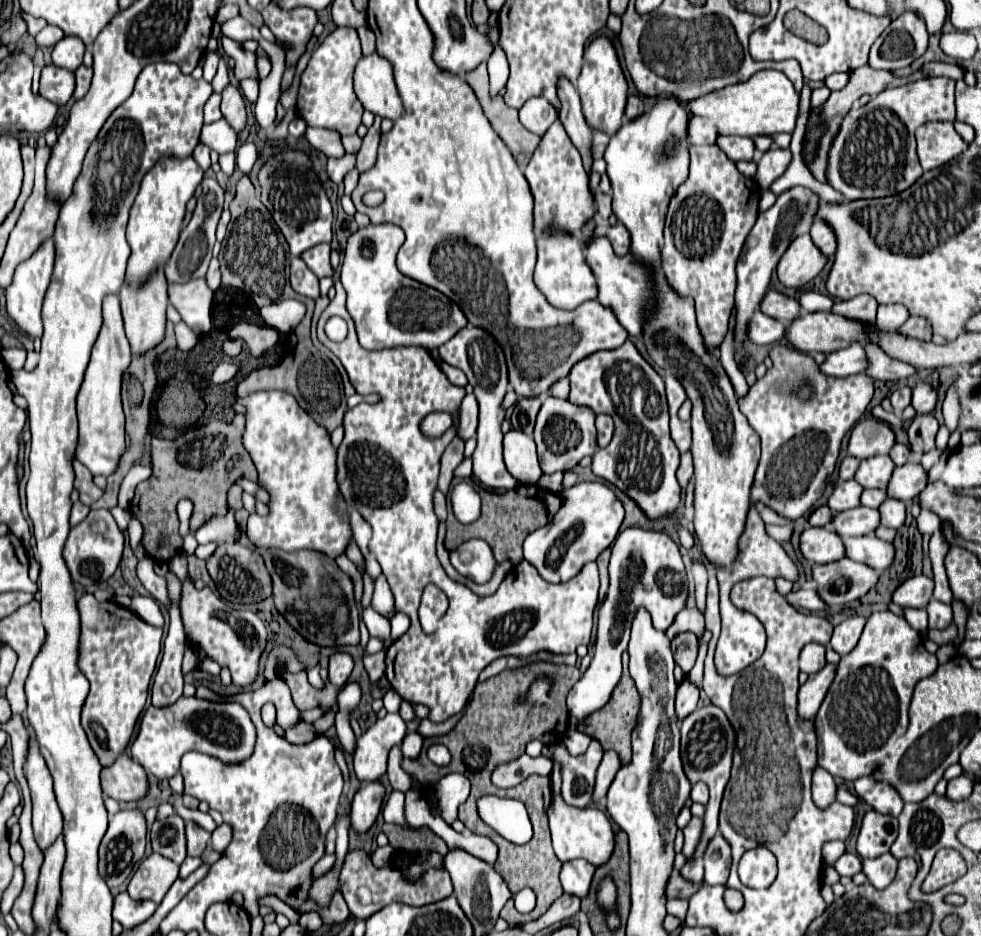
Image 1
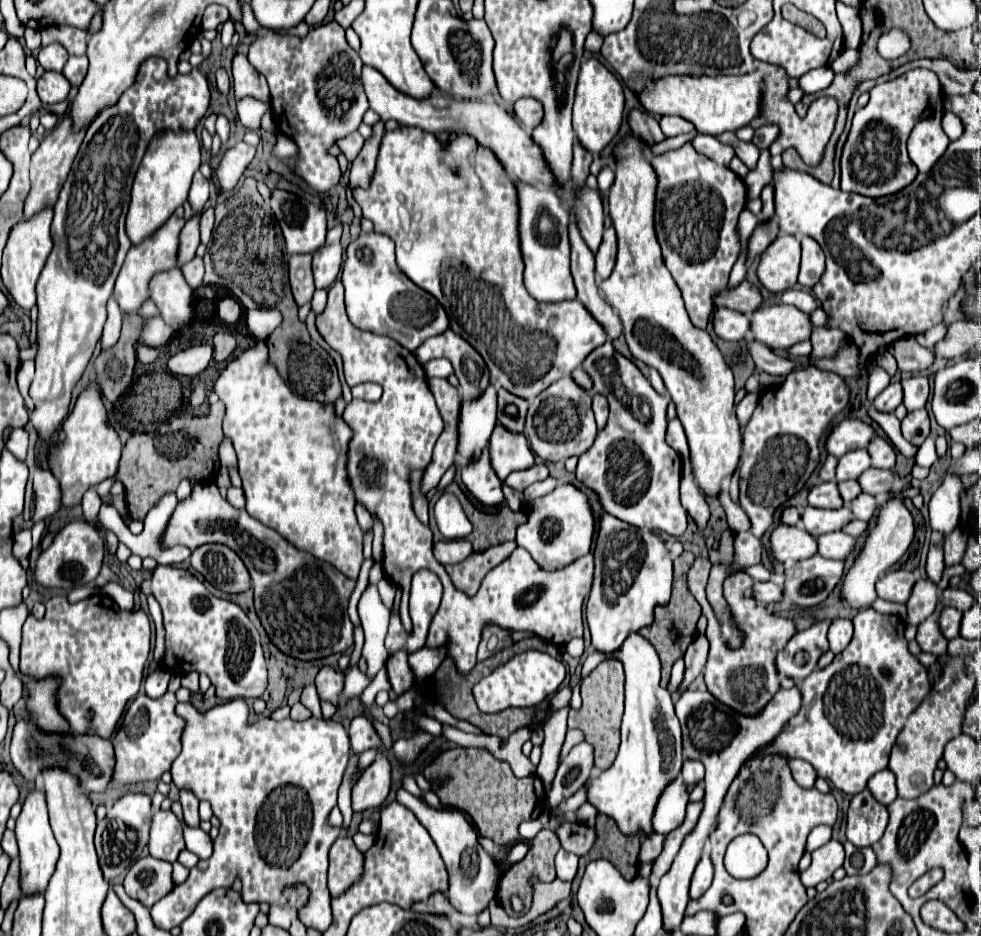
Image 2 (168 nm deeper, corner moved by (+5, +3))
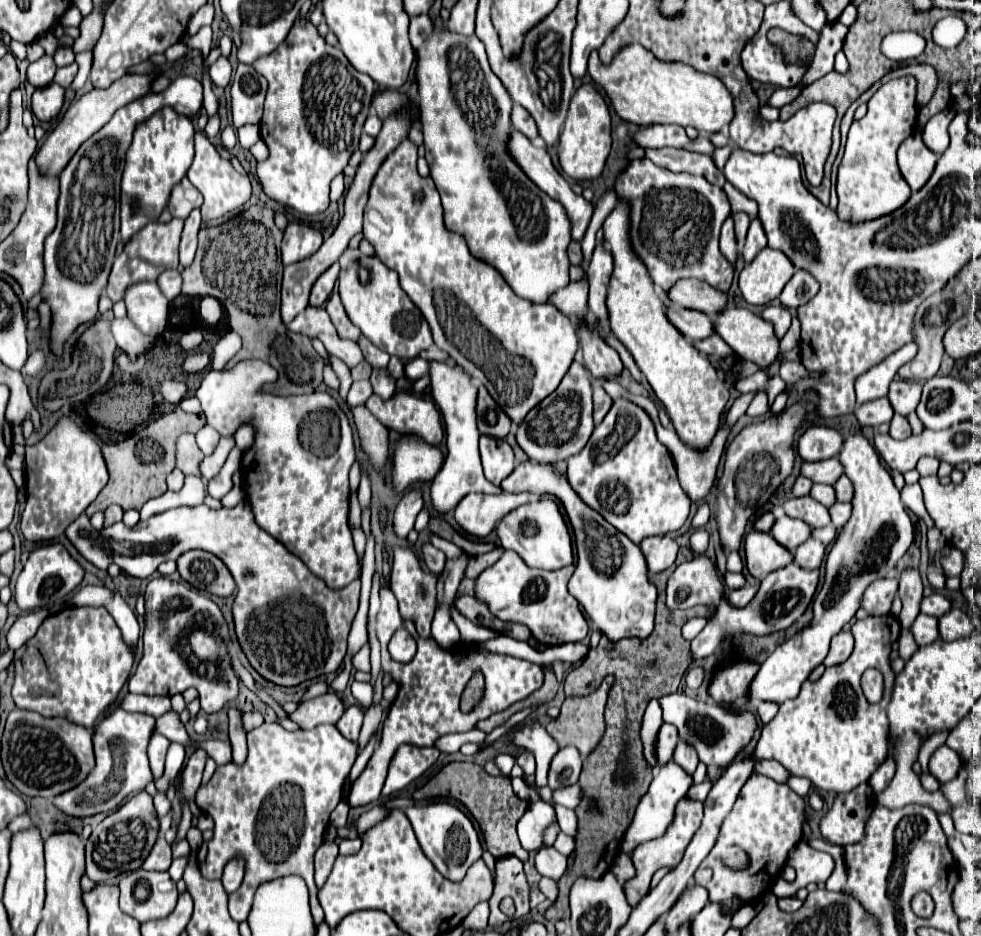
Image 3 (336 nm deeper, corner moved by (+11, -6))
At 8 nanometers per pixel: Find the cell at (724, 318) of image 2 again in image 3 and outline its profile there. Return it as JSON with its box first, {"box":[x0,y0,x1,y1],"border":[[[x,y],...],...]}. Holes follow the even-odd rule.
{"box":[666,309,714,343],"border":[[[666,309],[666,315],[668,319],[676,325],[676,329],[690,341],[690,343],[696,343],[696,341],[702,341],[702,339],[708,339],[710,335],[714,335],[714,321],[700,313],[700,311],[690,311],[690,309],[680,309],[680,311],[674,311],[674,309]]]}

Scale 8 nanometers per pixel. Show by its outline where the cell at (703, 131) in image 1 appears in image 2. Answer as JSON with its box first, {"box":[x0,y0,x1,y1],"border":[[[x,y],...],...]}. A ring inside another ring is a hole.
{"box":[660,116,694,136],"border":[[[662,116],[660,128],[662,128],[662,132],[664,132],[666,136],[678,136],[678,134],[690,132],[694,126],[692,126],[688,120],[680,118],[680,116]]]}

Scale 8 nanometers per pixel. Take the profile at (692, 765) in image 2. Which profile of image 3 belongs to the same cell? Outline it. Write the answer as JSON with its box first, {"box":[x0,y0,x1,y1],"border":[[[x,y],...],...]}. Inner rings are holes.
{"box":[674,741,698,775],"border":[[[680,741],[678,747],[676,747],[676,751],[674,751],[674,763],[682,765],[682,769],[688,775],[692,775],[696,771],[696,767],[698,767],[698,755],[696,755],[694,747],[690,747],[688,743]]]}

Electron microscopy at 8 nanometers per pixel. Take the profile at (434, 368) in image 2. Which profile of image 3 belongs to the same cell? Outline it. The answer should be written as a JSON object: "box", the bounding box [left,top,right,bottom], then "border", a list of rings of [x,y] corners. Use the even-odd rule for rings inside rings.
{"box":[404,357,430,381],"border":[[[416,357],[416,359],[412,359],[412,361],[406,363],[404,373],[406,373],[412,381],[416,381],[416,379],[424,377],[424,375],[428,373],[428,369],[430,369],[430,363],[424,361],[424,359],[420,359],[420,357]]]}

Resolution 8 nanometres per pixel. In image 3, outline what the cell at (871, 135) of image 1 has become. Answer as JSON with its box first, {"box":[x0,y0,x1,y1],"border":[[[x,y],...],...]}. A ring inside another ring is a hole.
{"box":[838,77,918,219],"border":[[[900,77],[884,83],[868,101],[868,113],[852,123],[846,151],[838,167],[838,215],[842,219],[876,219],[896,211],[910,197],[910,187],[898,169],[894,151],[906,139],[906,113],[918,115],[914,77]]]}

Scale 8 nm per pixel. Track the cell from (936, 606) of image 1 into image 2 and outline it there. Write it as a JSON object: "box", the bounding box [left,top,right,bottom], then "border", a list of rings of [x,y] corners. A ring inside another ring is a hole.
{"box":[906,578,938,626],"border":[[[918,578],[916,586],[912,588],[912,596],[906,602],[908,608],[908,616],[906,622],[918,626],[922,620],[926,620],[938,604],[938,588],[932,580],[928,578]]]}

